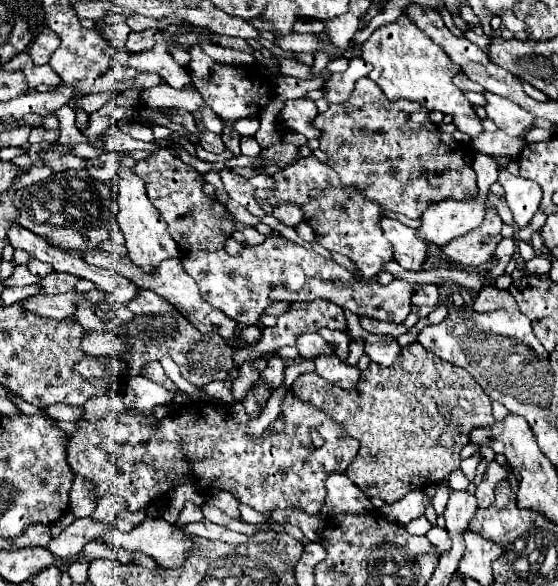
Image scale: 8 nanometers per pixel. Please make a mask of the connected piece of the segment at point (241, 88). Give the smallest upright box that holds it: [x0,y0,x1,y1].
[189,45,273,156]

